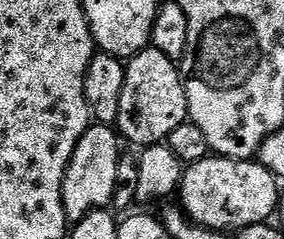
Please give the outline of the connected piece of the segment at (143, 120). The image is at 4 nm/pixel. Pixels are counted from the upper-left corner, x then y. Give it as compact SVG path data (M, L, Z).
M149 46L126 63L124 93L120 93L120 113L116 131L123 140L135 143L138 149L165 143L168 133L176 125L187 122L188 101L182 84L179 64L164 57L154 46Z

